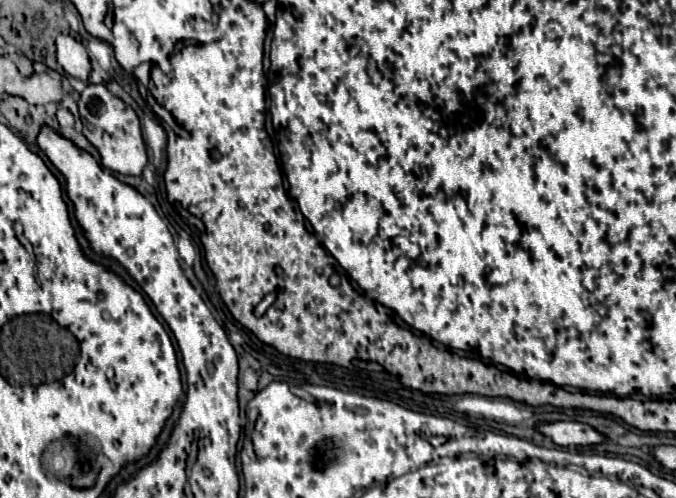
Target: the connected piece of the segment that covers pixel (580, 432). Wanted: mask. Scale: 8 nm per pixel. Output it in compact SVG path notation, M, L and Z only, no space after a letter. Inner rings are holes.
M558 421L558 423L544 423L538 425L538 429L550 437L556 445L568 447L568 445L600 445L606 441L606 437L596 431L590 425L576 423L576 421Z

